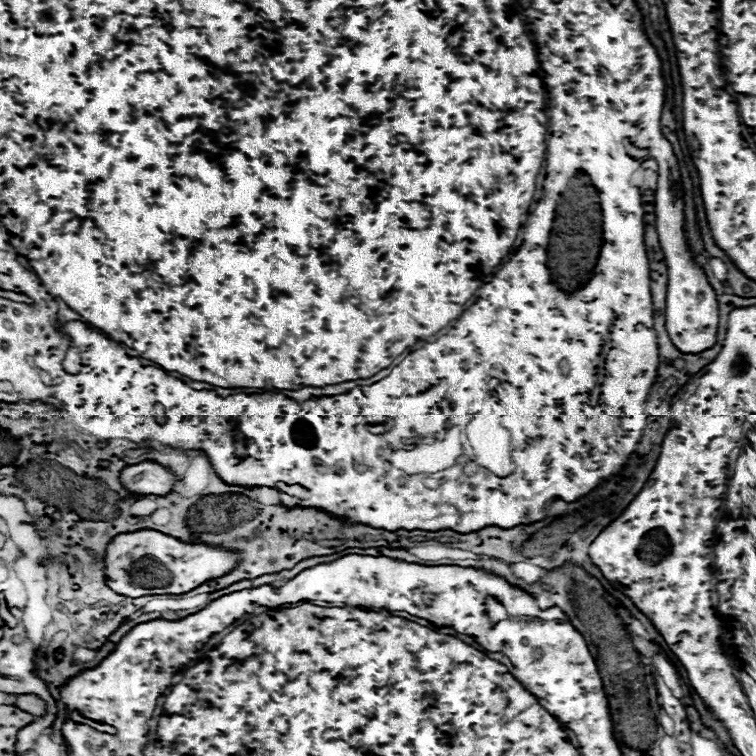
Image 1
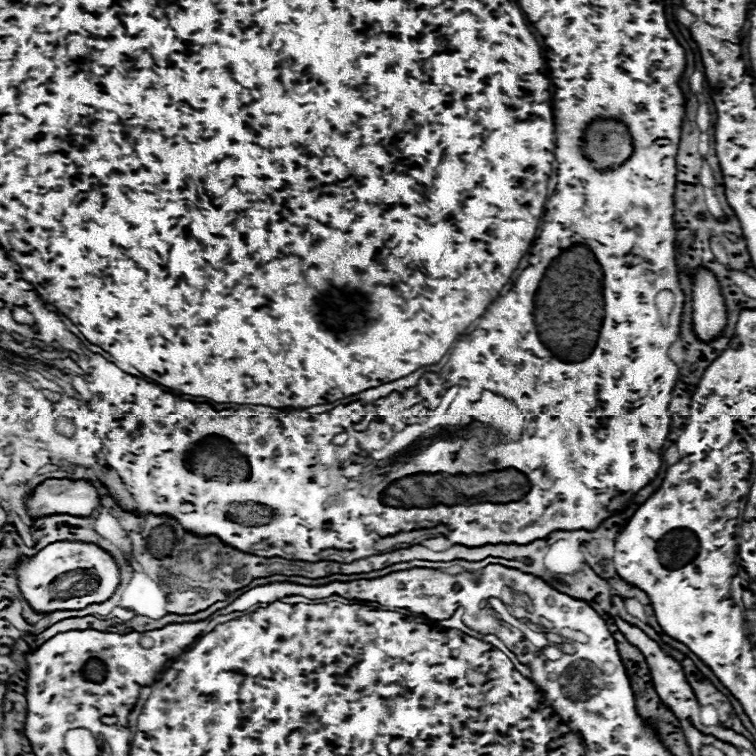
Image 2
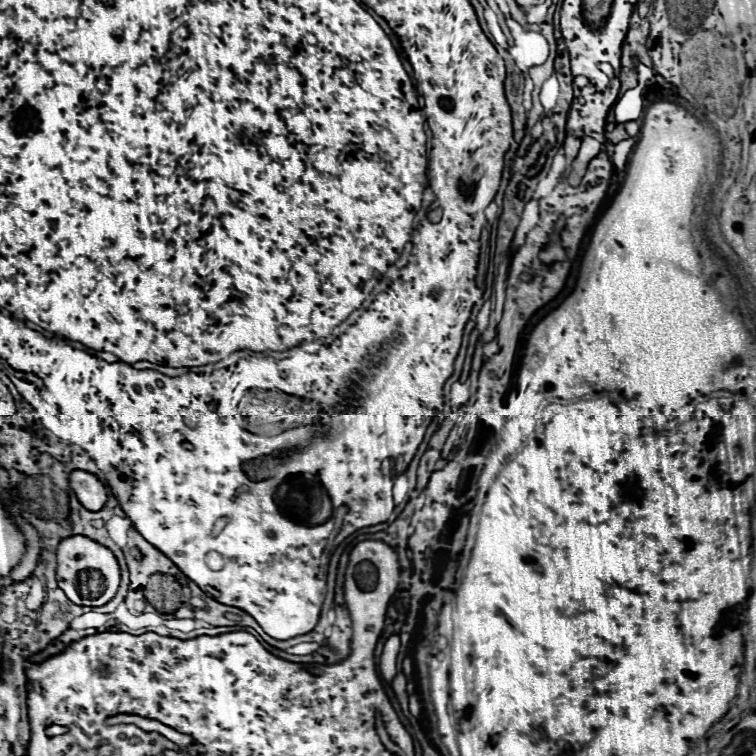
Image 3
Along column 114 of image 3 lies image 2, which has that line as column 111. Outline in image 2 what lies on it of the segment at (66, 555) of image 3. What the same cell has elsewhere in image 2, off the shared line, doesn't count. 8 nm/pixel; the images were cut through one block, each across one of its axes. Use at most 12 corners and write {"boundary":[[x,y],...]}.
{"boundary":[[54,542],[16,564],[34,612],[82,610],[120,582],[96,544]]}

